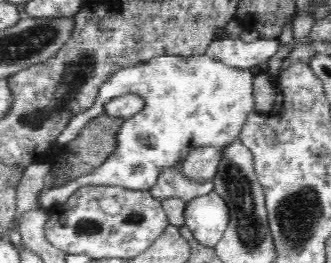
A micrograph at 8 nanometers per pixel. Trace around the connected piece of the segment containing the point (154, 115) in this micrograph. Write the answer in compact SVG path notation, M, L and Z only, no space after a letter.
M162 55L155 59L126 67L113 72L112 78L100 87L100 92L130 92L144 98L144 109L125 119L117 132L117 145L114 152L92 172L68 180L62 186L45 187L37 194L37 202L46 210L52 205L63 203L84 186L117 186L133 191L144 191L154 187L160 174L172 166L182 164L184 158L200 147L224 147L230 141L239 140L241 126L248 114L256 109L252 97L253 75L250 69L237 69L208 55L174 56Z

